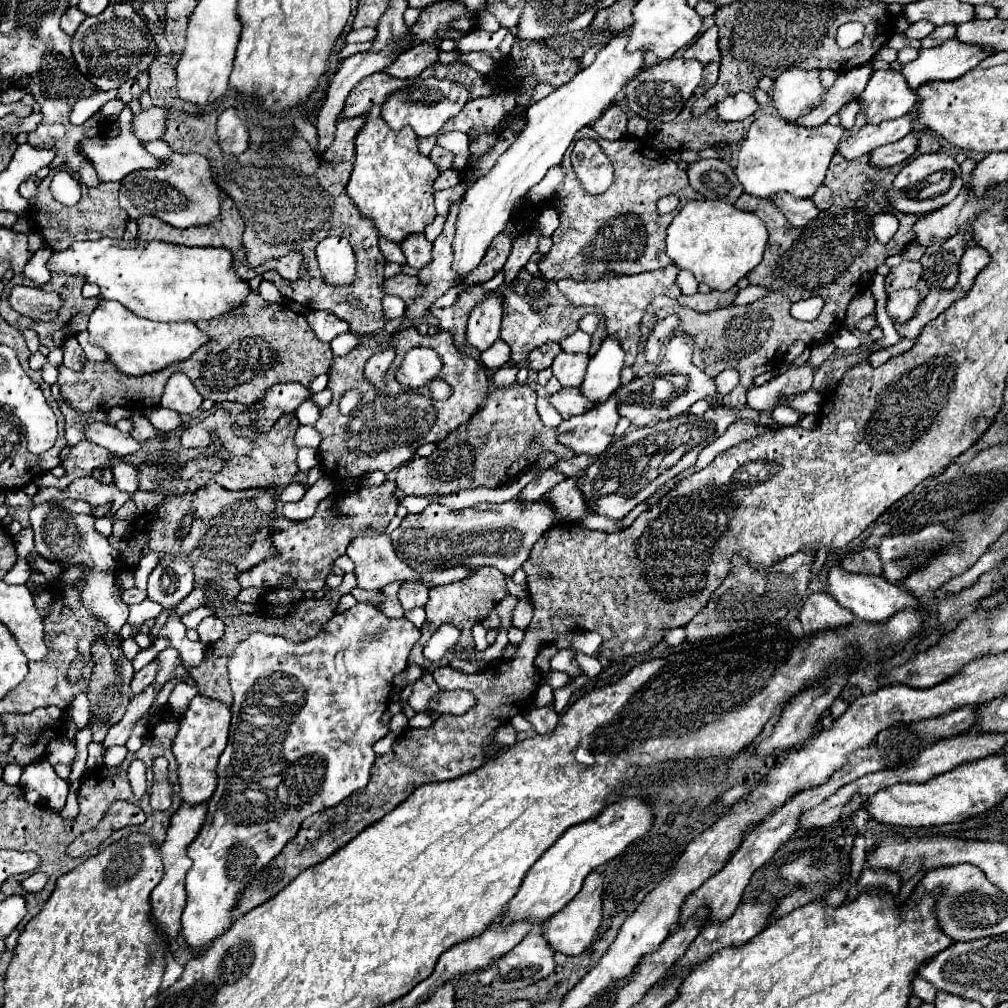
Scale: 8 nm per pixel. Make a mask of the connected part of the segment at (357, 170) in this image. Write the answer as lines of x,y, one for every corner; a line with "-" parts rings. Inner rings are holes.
369,117
355,139
355,167
347,183
347,195
359,213
375,223
381,237
401,243
413,233
423,233
437,217
433,205
433,183
437,177
437,167
419,153
417,135
409,127
393,131
383,119

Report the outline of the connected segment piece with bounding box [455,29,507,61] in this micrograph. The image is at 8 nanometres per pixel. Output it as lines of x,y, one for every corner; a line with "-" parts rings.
473,29
473,31
465,33
463,37
455,39
455,47
457,47
457,51
463,51
463,53
467,53
467,51
489,51
495,61
501,61
503,53
497,49
497,45
503,41
505,35
507,35
507,29
499,29
497,33

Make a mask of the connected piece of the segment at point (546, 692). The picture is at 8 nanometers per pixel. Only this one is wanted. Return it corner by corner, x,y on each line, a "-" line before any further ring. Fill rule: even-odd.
547,683
541,685
539,691
537,691
537,697
535,697
535,705
537,705
537,707
549,707
553,701
555,701
553,689
551,689

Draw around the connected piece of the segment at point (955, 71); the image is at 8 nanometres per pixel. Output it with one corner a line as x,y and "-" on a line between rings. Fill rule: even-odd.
945,39
933,49
921,49
919,57
905,67
917,67
917,87
929,81
953,81
975,69
983,59
991,57
993,49
967,45
963,41

